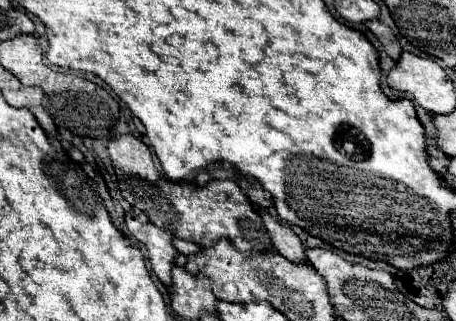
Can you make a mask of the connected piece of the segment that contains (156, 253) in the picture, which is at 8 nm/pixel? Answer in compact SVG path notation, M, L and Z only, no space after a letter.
M126 214L124 222L130 234L146 246L152 262L152 270L158 276L158 280L164 286L168 286L168 282L172 282L174 258L178 256L178 250L172 244L172 234L154 224L142 224L134 214Z

